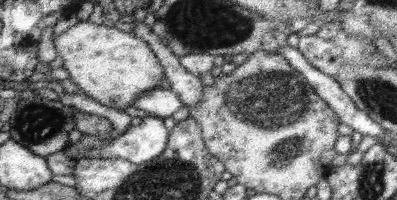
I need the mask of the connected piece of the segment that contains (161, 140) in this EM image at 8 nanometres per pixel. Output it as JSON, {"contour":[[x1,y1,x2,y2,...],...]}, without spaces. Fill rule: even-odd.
{"contour":[[145,115,139,125,129,127,119,137,115,137,114,142,107,143,105,147,91,147,87,155,81,155,81,158,124,158,139,164,165,151,169,133,162,118]]}

